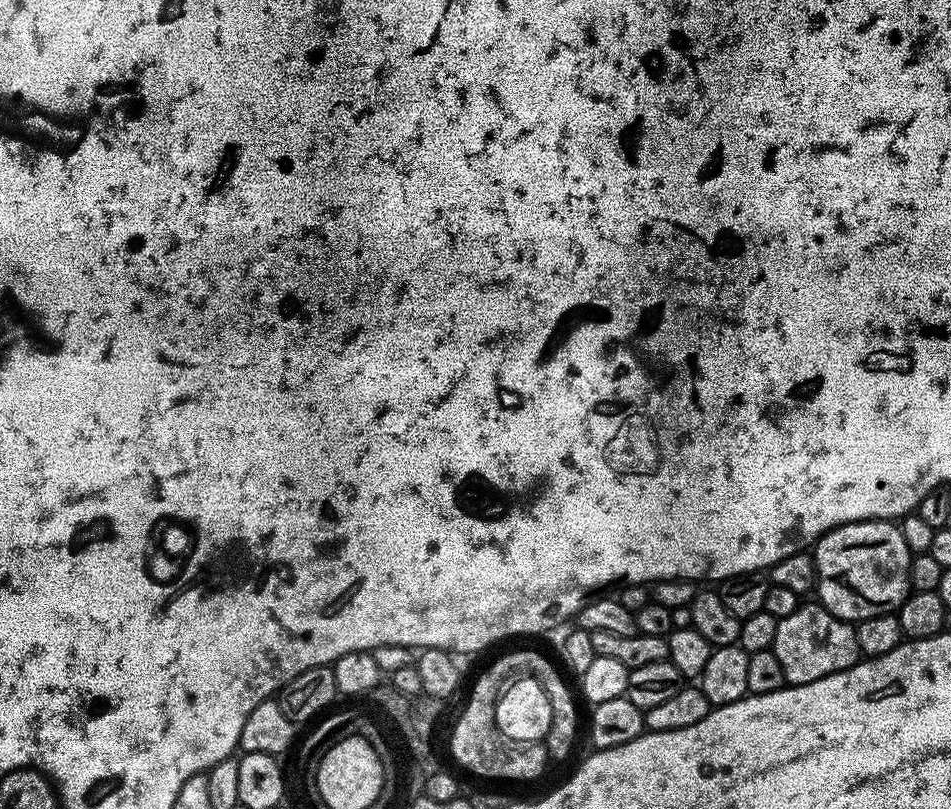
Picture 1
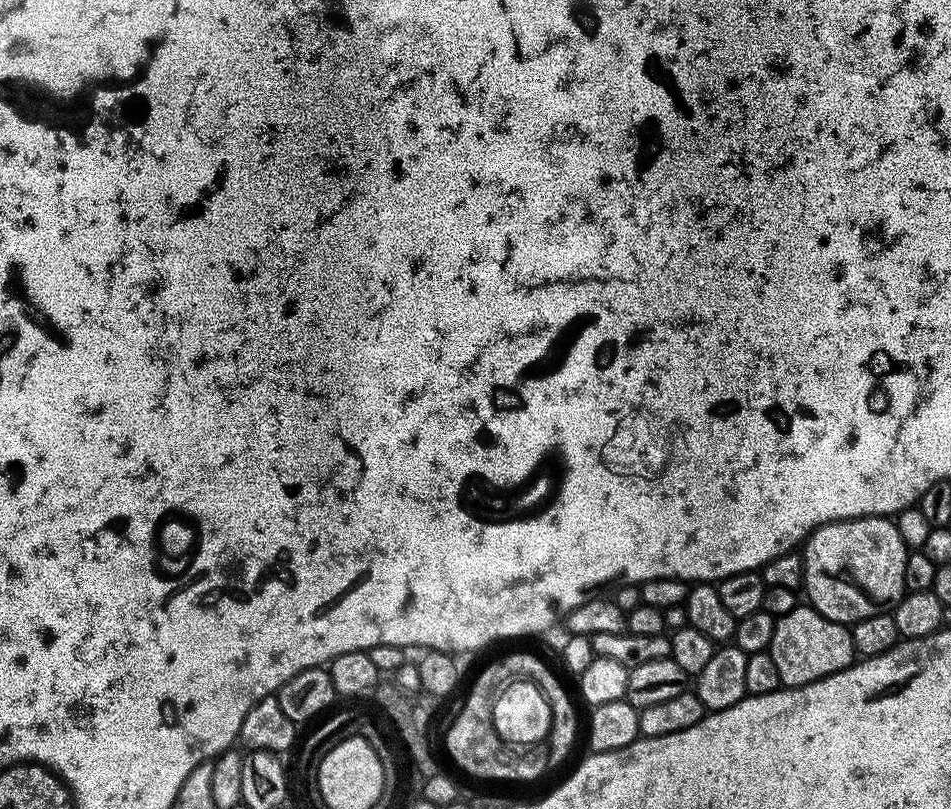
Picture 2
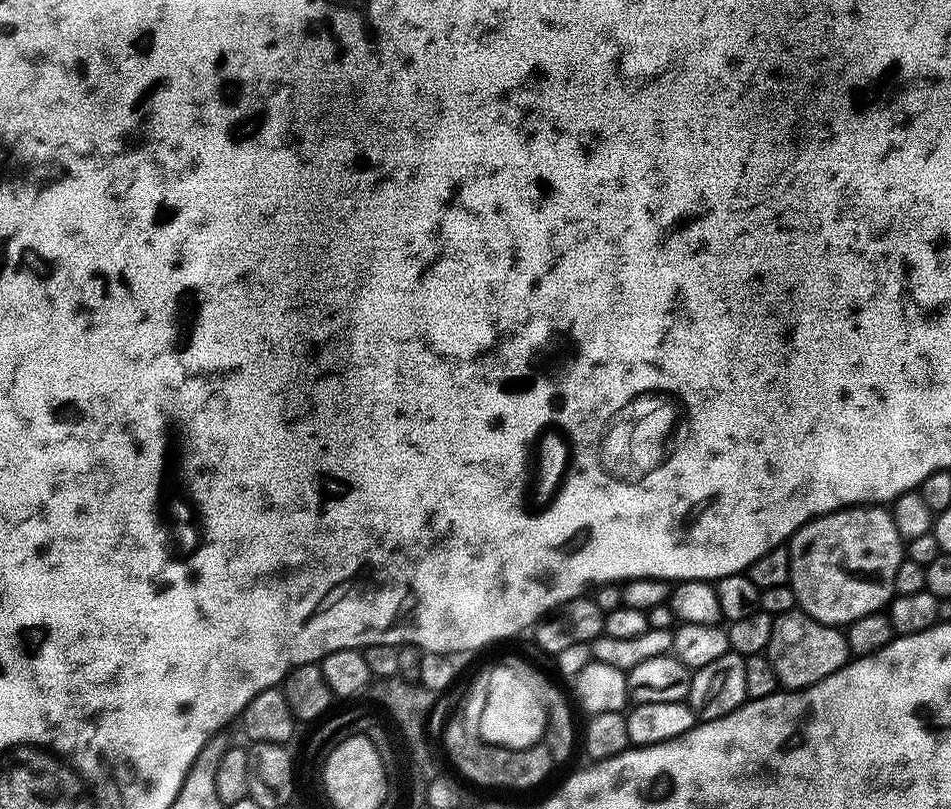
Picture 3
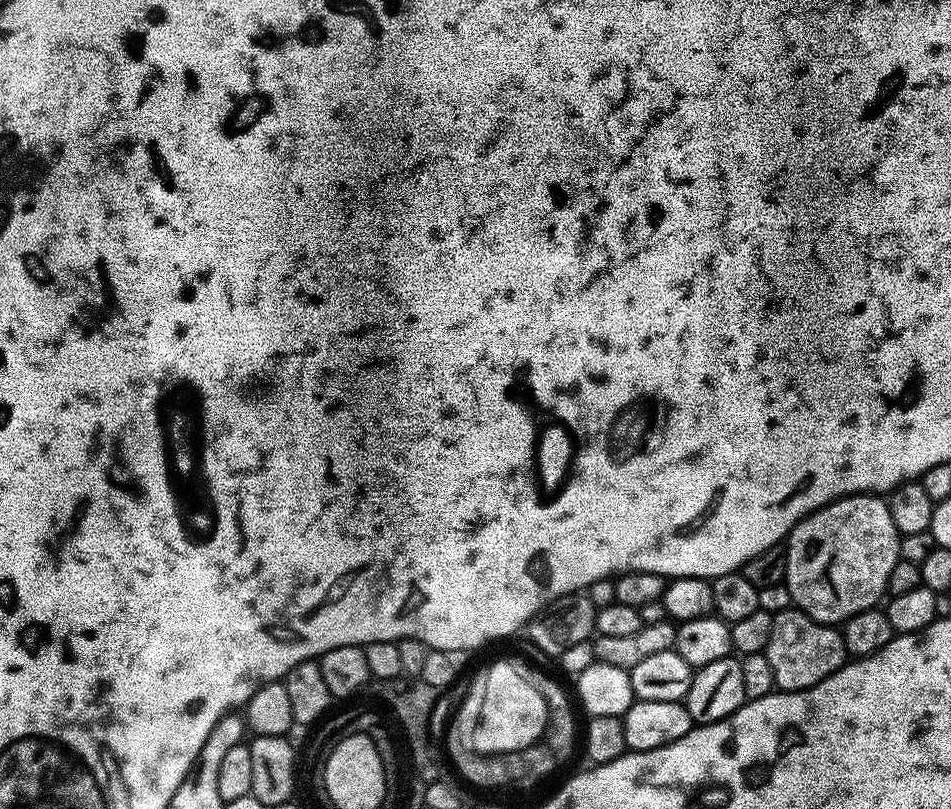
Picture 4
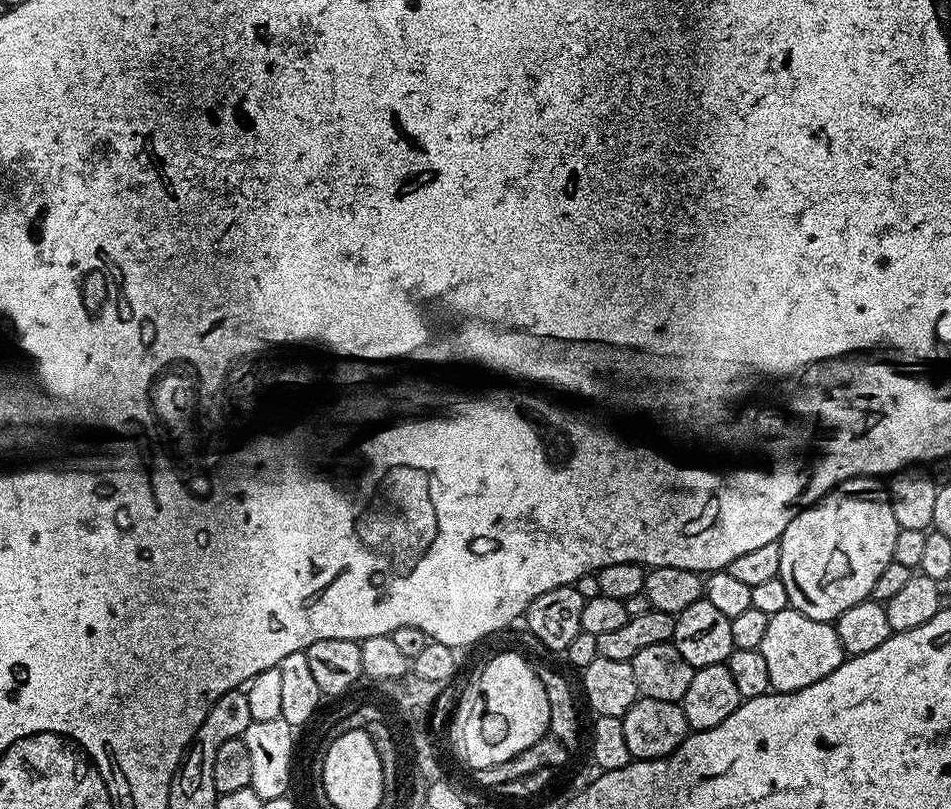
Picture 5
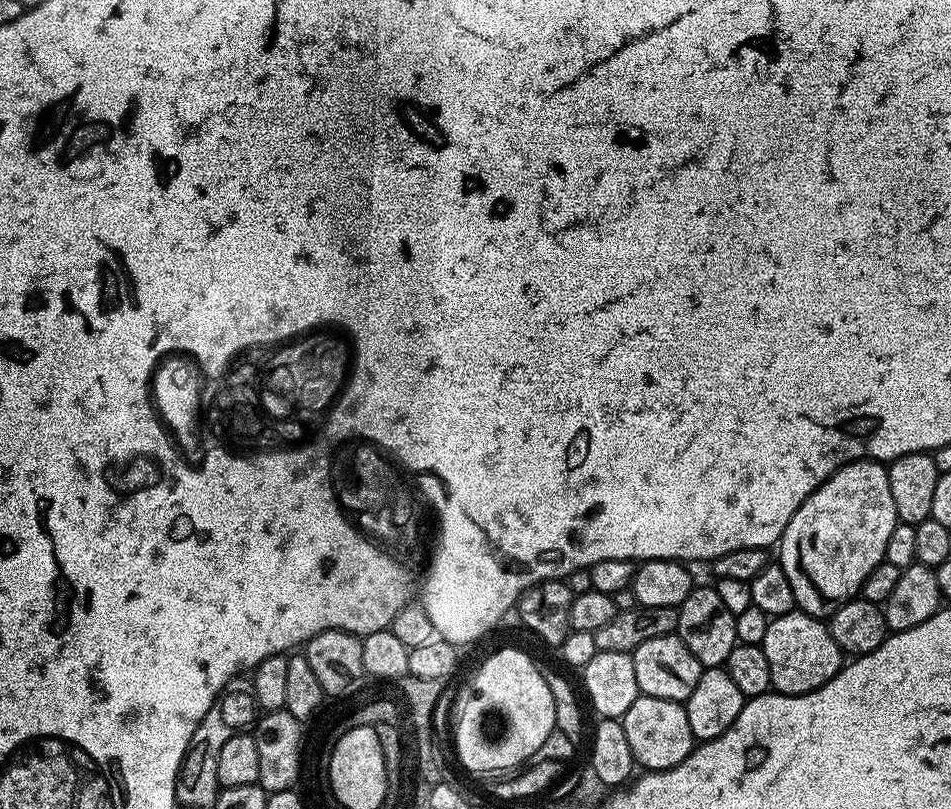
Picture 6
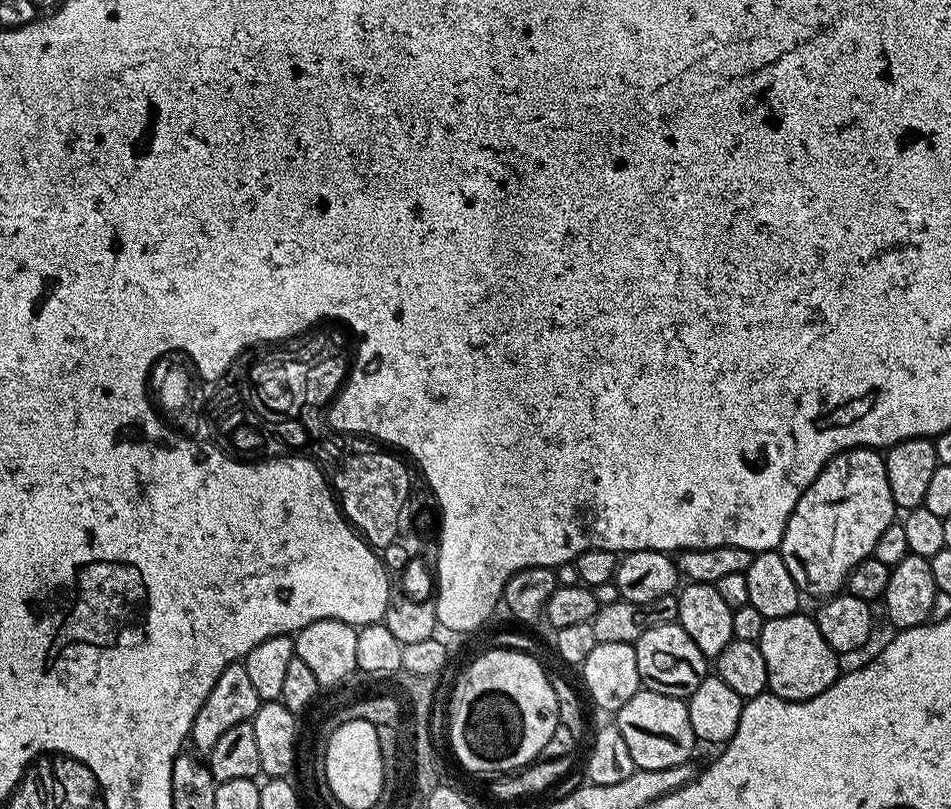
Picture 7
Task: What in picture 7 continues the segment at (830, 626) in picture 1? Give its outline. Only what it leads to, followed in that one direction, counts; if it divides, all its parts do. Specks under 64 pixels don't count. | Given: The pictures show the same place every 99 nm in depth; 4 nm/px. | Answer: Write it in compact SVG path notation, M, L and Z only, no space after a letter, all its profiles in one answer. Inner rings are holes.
M804 615L765 620L758 641L762 658L766 658L767 691L783 700L814 698L832 685L842 672L836 661L839 660L837 652L826 642L826 638L822 638L822 630L818 630L815 619Z

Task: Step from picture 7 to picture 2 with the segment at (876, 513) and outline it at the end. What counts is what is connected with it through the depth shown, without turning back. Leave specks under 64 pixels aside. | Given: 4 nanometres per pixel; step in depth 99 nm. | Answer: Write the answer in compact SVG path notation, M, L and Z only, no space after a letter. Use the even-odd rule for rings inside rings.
M858 516L855 520L834 520L831 524L822 524L802 545L803 595L804 592L808 595L807 603L817 608L823 616L845 626L895 609L906 595L904 579L909 551L895 523L882 516Z

